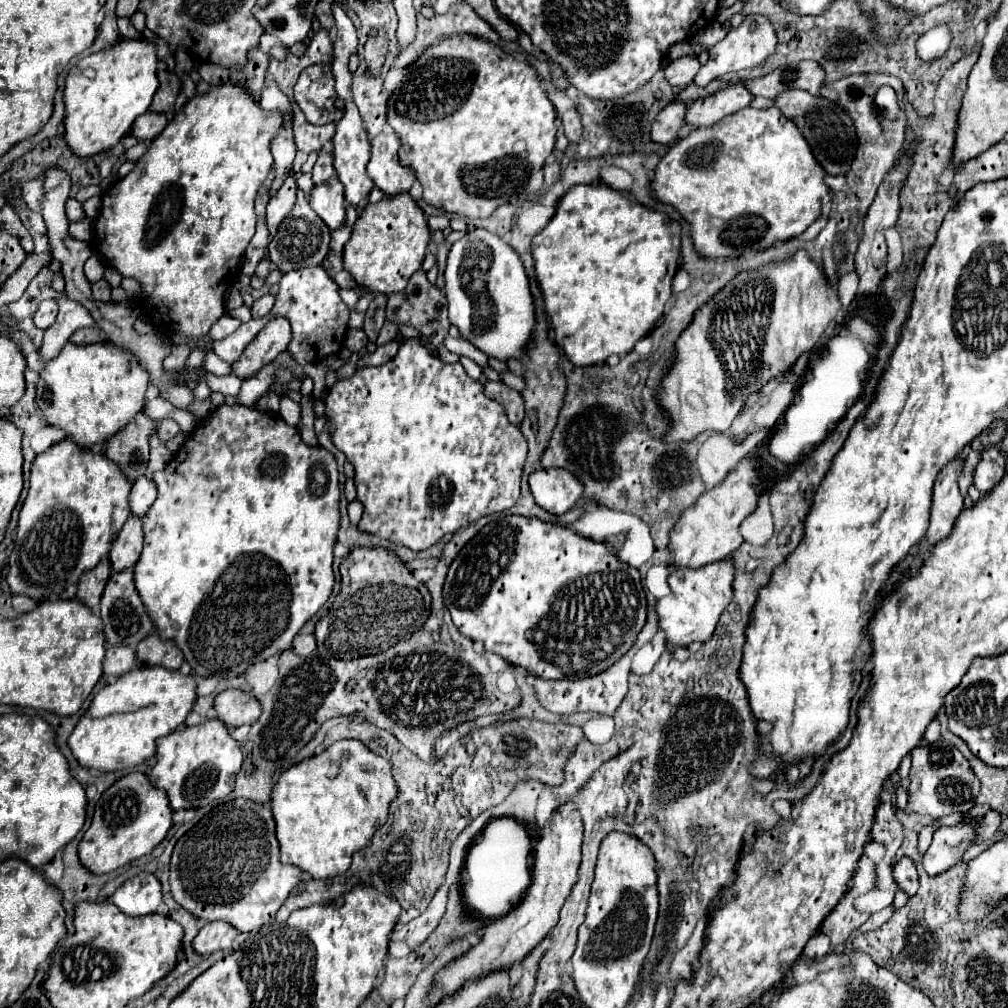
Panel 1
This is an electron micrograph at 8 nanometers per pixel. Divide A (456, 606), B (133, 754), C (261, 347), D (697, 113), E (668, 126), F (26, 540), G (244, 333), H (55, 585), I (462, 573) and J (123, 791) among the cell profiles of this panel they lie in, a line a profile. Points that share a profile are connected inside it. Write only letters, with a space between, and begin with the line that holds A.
A I
B
C
D
E
F H
G
J

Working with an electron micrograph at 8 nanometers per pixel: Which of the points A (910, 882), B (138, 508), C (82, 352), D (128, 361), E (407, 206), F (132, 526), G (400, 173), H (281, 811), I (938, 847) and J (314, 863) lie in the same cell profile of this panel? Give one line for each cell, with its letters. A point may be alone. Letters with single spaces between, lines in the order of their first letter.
A
B
C D
E
F
G
H J
I

